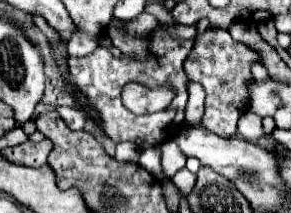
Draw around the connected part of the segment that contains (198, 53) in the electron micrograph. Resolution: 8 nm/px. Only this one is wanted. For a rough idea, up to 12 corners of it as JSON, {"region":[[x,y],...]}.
{"region":[[208,28],[186,56],[206,90],[198,126],[232,138],[258,50]]}

